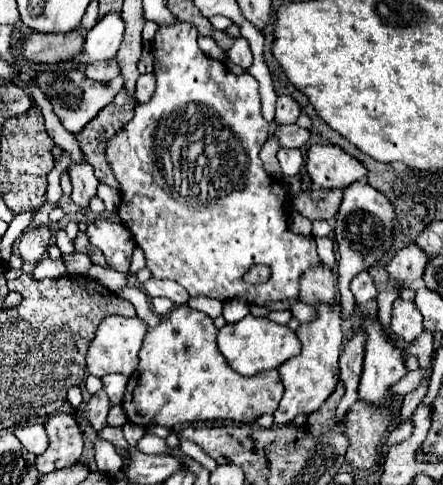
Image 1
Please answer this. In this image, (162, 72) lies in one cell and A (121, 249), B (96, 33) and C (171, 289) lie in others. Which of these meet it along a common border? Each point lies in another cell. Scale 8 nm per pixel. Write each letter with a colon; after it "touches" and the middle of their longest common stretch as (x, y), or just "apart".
A: touches (129, 231)
B: apart
C: touches (173, 282)

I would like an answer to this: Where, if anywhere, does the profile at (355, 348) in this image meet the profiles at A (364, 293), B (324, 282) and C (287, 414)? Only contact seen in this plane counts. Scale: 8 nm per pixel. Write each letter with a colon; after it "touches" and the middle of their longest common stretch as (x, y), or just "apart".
A: apart
B: apart
C: touches (338, 364)

